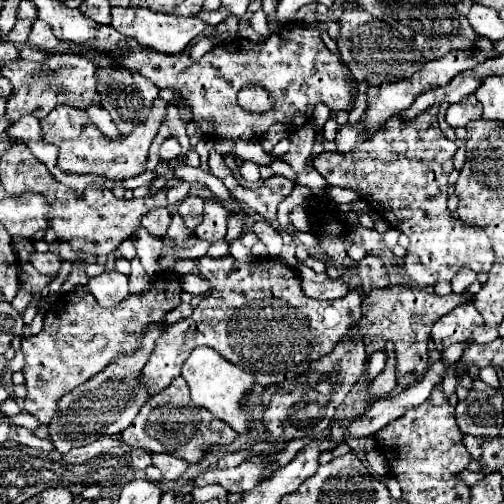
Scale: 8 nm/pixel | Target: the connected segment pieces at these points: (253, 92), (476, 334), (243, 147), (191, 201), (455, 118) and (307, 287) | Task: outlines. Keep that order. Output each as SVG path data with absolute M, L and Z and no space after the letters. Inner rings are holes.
M246 85L238 97L240 105L248 111L262 111L262 109L270 109L272 107L272 97L268 97L268 93L260 87L254 85Z
M499 326L492 327L491 329L487 327L476 327L472 332L472 337L469 343L489 343L497 338Z
M234 139L234 157L236 161L254 161L256 165L270 165L272 157L264 153L262 145L258 141L244 141L244 139Z
M190 195L186 197L180 205L178 205L178 215L184 219L186 227L194 231L194 227L200 223L200 217L202 217L202 205L204 201L196 195Z
M466 95L464 101L454 103L446 111L446 123L450 127L466 127L470 121L482 117L482 105L474 95Z
M302 279L302 291L314 299L342 299L350 293L348 285L342 279L326 279L322 283L312 283Z

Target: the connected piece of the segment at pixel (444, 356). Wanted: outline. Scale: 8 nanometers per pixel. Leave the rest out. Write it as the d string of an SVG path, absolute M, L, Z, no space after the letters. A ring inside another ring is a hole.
M456 343L450 345L444 351L441 352L441 359L446 365L451 365L460 359L462 352L464 351L467 343Z

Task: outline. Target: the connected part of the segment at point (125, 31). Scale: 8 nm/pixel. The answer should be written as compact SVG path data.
M112 7L112 23L118 33L126 37L138 39L142 45L152 45L152 49L160 53L182 53L186 45L200 33L206 33L208 23L204 23L196 15L172 15L172 13L158 13L150 9L124 9L124 7Z

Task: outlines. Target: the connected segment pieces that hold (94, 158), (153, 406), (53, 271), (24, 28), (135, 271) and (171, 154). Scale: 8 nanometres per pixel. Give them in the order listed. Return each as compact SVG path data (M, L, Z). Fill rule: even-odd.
M164 99L154 101L154 109L148 115L148 119L138 125L132 133L124 135L120 141L110 141L106 135L100 133L100 129L90 121L86 111L72 109L70 105L58 105L48 113L48 117L40 119L42 125L42 137L48 143L54 143L58 147L58 166L64 173L76 173L76 175L104 175L108 179L128 179L134 175L140 175L144 171L148 149L166 117L168 103Z
M174 379L166 389L162 389L160 393L152 395L146 403L144 403L144 417L138 417L128 429L124 429L122 433L122 441L126 441L126 445L130 447L142 447L150 453L172 453L174 457L180 457L188 463L196 463L202 459L202 453L218 443L232 443L236 439L236 431L212 417L208 411L200 411L190 403L188 397L188 387L184 379Z
M34 253L30 263L44 275L58 275L58 269L62 265L62 261L54 255L54 253L46 253L46 255L40 255L40 253Z
M16 21L16 25L14 25L14 29L10 31L10 35L8 35L8 41L12 43L12 45L24 45L26 43L26 37L28 37L28 29L32 27L32 23L30 21Z
M138 257L132 259L132 271L130 271L130 293L140 293L144 289L148 289L150 283L150 275L144 271L142 263Z
M176 137L164 139L164 143L160 145L160 157L162 157L164 161L172 161L172 159L176 159L178 155L180 155L180 143L178 143L178 139L176 139Z

